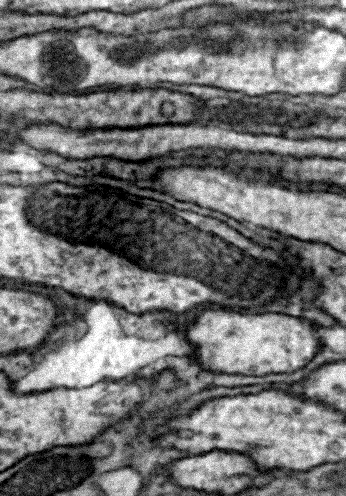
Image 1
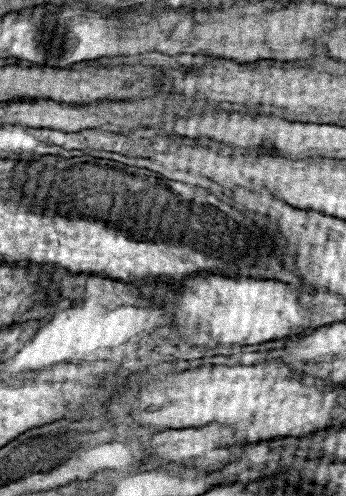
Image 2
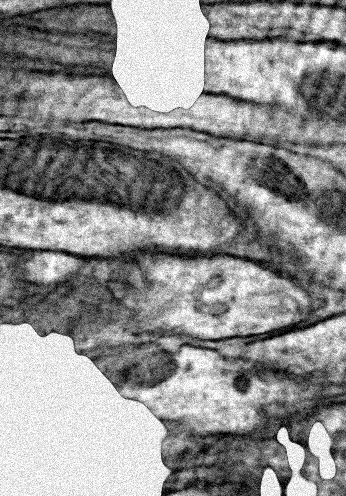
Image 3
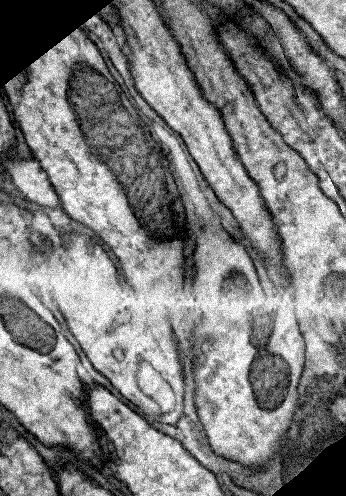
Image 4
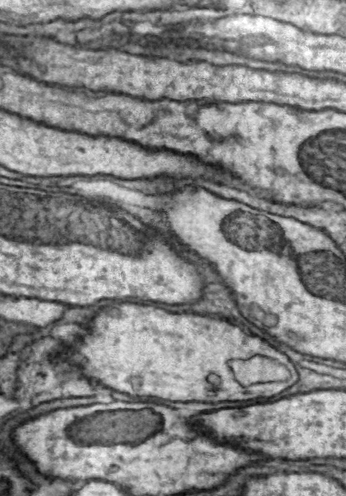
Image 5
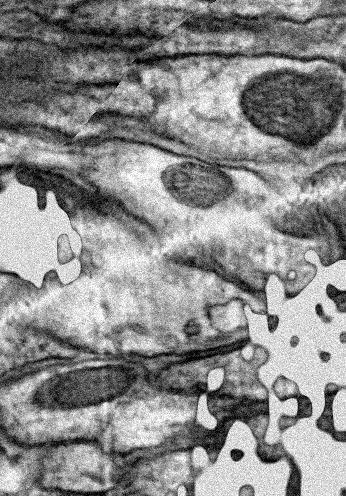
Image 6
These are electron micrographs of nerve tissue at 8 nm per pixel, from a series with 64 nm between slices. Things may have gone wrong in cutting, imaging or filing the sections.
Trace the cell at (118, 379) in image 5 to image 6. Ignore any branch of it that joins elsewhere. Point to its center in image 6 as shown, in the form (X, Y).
(113, 306)

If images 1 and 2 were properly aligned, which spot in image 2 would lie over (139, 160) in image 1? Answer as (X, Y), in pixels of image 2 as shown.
(132, 131)

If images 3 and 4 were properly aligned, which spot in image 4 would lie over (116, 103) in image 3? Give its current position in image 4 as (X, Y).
(207, 142)

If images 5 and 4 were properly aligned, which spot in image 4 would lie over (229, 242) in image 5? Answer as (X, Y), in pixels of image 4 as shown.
(213, 280)

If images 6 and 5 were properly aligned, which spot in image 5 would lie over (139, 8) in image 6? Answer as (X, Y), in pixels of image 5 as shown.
(226, 29)

